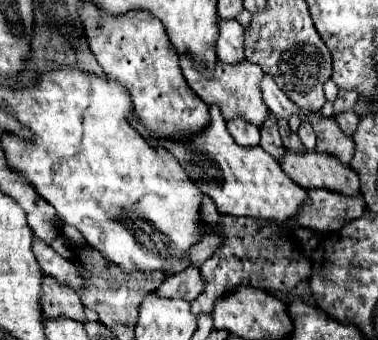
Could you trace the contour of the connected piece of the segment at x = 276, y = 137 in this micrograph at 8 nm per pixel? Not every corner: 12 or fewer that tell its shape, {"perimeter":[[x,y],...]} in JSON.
{"perimeter":[[269,113],[261,131],[261,147],[281,159],[277,117]]}

